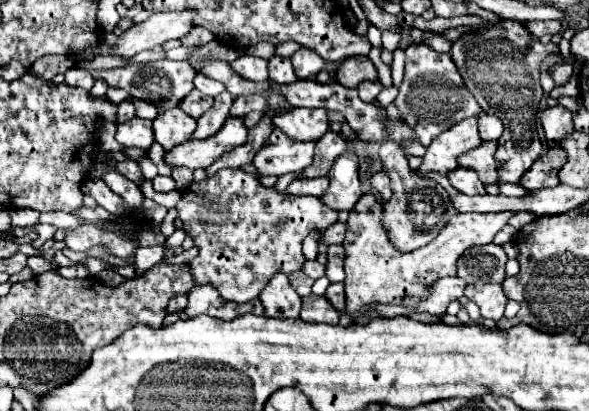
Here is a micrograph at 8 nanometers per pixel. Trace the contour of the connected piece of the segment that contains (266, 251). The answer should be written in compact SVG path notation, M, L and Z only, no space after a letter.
M221 169L215 175L191 183L185 191L181 191L181 199L177 203L179 219L183 221L183 229L193 237L199 247L199 255L189 263L193 271L195 285L213 285L221 299L233 303L245 303L255 299L261 289L269 283L275 273L291 275L299 271L305 263L305 255L301 253L303 239L253 239L249 233L297 233L299 223L307 223L307 235L311 231L325 231L329 225L337 223L339 213L325 207L317 197L295 197L287 191L277 191L275 187L263 187L257 175L245 173L241 169Z

